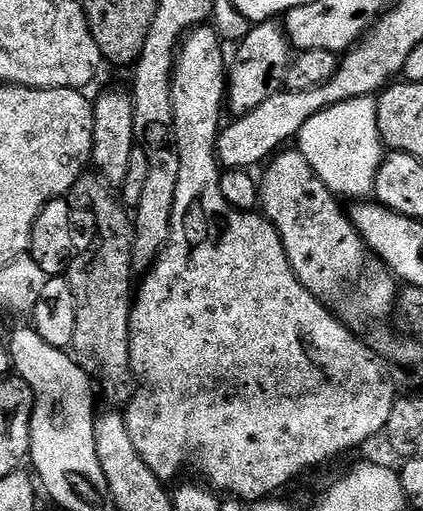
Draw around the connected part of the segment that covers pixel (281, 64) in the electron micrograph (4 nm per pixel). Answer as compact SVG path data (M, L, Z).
M268 19L264 23L253 24L249 29L251 31L243 37L228 67L228 111L234 117L252 113L256 105L264 105L268 97L283 90L290 72L292 48L285 26L278 19Z

